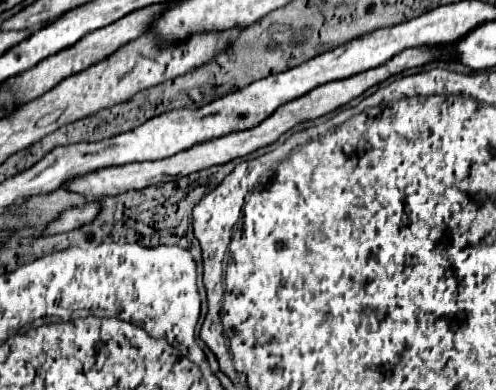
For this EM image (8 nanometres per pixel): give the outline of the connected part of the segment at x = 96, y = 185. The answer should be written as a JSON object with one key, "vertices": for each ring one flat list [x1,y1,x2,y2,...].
{"vertices":[[418,46,418,48,408,48,404,50,402,54,394,56,390,62,378,66,378,68,372,68,372,70,366,70,366,72,360,72,360,74,354,74,350,78,344,78,344,80,334,80,334,82,328,82,328,84,322,84,314,90,310,90,308,94,280,106,278,110,274,110,266,120,262,120,258,126,254,128,248,128,248,130,240,130,240,132,230,132,226,136,220,136,220,138,214,138,214,140,206,140,206,142,200,142,188,150,182,150,174,156,168,156,168,158,162,158,162,160,154,160,154,162,134,162,134,164,124,164,124,166,112,166,112,168,106,168,106,170,98,170,98,172,92,172,92,174,86,174,82,178,74,178,66,184,68,190,72,192,78,192,82,194,84,198,100,198,100,196,116,196,116,194,122,194,126,190,140,190,140,188,146,188,146,186,152,186,152,184,158,184,158,182,170,182,170,180,176,180,176,178,182,178,186,174,192,174,192,172,198,172,198,170,204,170,204,168,210,168,214,164,226,164,234,158,242,158,262,146,268,146,272,142,276,142,284,132,288,132,290,128,294,128,296,124,304,122,304,120,314,120,318,116,324,116,344,104,348,104,350,100,354,100,356,96,364,94,368,88,384,82,386,78,394,76,394,74,400,74,408,68,416,68,416,66,424,66,428,62,432,62,434,58,438,58,440,54,438,52,432,52,430,48,426,46]]}

